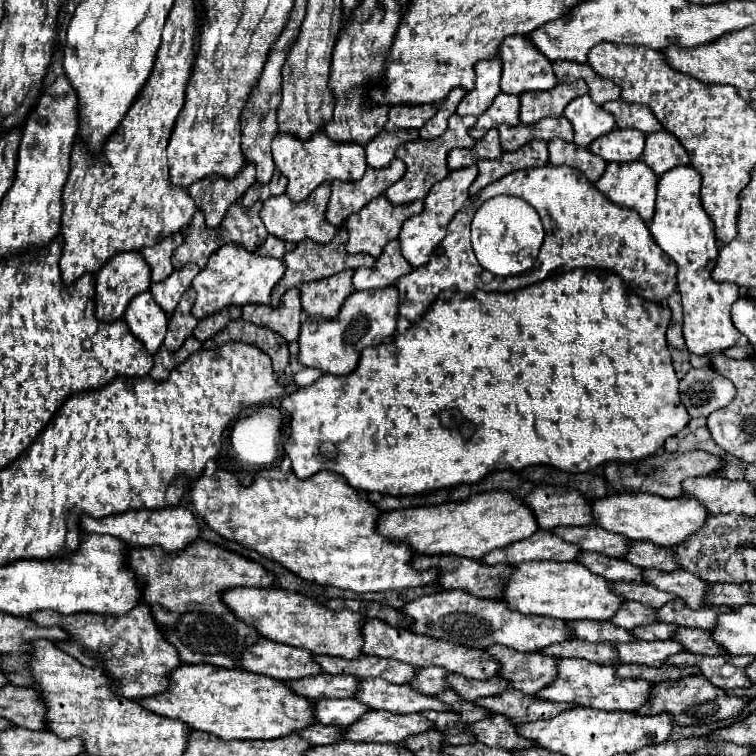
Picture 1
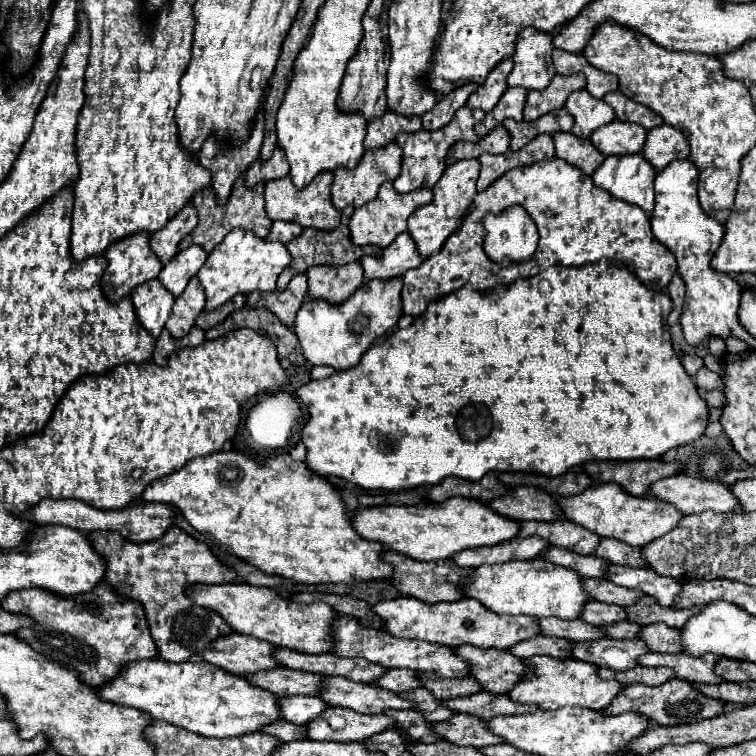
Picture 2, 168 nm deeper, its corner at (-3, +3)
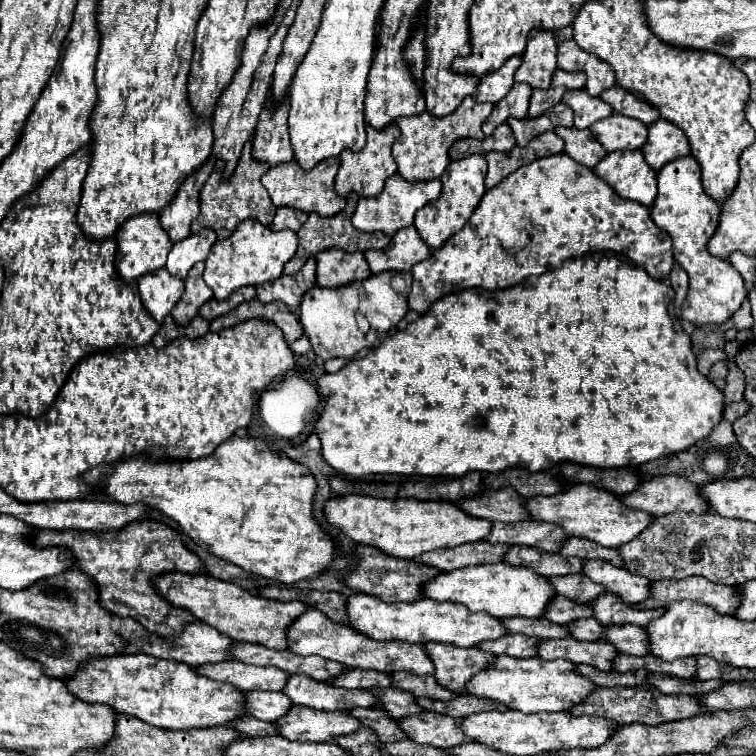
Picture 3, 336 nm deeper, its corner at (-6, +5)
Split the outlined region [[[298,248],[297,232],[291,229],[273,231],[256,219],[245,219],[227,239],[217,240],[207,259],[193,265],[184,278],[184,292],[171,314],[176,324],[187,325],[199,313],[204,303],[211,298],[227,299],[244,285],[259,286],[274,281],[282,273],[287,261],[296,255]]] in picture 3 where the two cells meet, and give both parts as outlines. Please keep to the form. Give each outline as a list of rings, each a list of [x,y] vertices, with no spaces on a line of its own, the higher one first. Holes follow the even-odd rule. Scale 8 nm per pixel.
[[[245,219],[227,239],[217,240],[204,261],[203,279],[212,289],[214,298],[227,299],[244,285],[259,286],[274,281],[282,273],[287,261],[296,255],[298,248],[297,232],[291,229],[273,231],[256,219]]]
[[[204,262],[193,265],[184,278],[184,292],[179,302],[173,307],[171,314],[176,324],[187,325],[199,313],[204,303],[214,298],[212,289],[205,284],[203,273]]]

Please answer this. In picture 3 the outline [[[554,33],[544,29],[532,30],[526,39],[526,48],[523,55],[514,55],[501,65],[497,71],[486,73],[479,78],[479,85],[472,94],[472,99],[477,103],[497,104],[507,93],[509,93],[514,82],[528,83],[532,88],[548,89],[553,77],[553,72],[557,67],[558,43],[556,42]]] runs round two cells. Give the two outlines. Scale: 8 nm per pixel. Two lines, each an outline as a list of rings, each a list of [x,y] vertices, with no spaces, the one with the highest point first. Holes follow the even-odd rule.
[[[535,29],[528,34],[522,65],[514,73],[514,82],[548,89],[553,72],[558,69],[558,43],[555,39],[553,32],[544,29]]]
[[[514,55],[501,65],[497,71],[486,73],[479,78],[479,85],[472,94],[477,103],[497,104],[514,85],[514,73],[522,65],[522,56]]]

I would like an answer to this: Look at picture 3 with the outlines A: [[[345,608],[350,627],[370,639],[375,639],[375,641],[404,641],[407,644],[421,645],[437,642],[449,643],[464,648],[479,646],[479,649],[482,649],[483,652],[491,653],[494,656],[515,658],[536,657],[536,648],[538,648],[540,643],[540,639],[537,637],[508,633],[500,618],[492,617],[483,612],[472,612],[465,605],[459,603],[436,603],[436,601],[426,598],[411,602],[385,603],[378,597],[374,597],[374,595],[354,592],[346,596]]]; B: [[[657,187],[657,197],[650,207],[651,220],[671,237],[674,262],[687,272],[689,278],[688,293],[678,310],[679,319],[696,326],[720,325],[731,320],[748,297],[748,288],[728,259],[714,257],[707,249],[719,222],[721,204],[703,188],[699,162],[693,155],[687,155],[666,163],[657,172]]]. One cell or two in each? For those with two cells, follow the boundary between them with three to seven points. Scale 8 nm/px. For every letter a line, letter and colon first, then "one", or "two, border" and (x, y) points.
A: two, border (508, 634), (497, 639), (483, 640), (477, 645)
B: one

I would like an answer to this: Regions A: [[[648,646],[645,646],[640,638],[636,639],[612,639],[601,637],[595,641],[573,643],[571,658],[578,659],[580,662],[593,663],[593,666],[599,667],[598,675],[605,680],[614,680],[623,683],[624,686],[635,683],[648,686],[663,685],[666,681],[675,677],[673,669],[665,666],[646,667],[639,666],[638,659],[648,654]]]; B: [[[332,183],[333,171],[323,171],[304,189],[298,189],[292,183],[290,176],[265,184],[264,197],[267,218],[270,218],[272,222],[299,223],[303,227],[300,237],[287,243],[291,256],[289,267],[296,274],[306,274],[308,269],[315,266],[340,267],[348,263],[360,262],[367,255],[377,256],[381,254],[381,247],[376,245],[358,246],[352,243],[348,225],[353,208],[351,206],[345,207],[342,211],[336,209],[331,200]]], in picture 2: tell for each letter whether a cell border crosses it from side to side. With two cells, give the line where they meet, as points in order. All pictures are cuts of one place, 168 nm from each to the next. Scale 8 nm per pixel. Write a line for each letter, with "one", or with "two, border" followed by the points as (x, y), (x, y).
A: two, border (638, 666), (626, 670), (613, 670), (607, 667), (599, 668)
B: two, border (341, 211), (340, 222), (333, 229), (303, 228)

